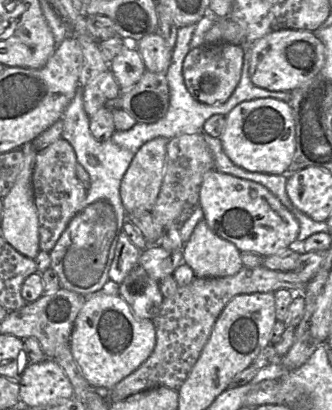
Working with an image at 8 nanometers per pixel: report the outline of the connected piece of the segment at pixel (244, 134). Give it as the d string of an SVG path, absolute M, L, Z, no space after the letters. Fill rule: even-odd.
M272 97L247 100L225 117L225 129L219 139L235 165L252 172L287 175L295 152L295 123L288 103Z

